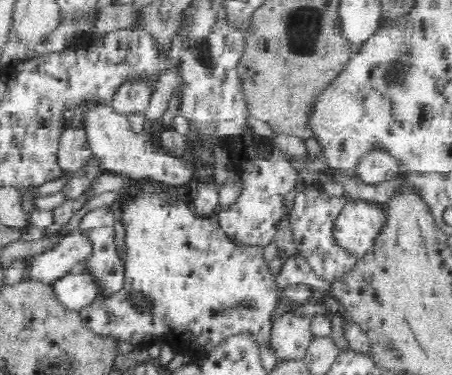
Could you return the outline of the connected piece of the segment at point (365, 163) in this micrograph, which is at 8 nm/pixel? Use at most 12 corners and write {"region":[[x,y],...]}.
{"region":[[384,151],[365,153],[354,170],[367,184],[398,178],[399,161]]}

